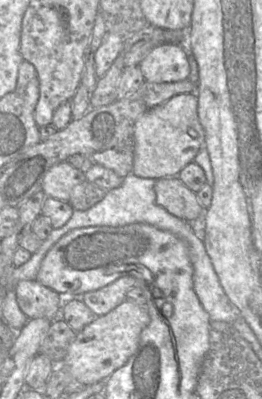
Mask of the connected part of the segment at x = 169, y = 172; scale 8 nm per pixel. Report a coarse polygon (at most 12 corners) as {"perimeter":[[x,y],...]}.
{"perimeter":[[196,93],[135,122],[132,173],[176,177],[205,143]]}

